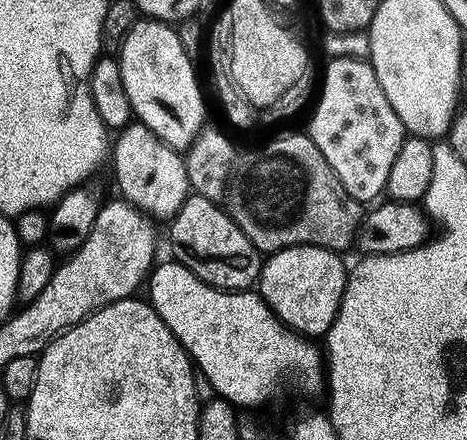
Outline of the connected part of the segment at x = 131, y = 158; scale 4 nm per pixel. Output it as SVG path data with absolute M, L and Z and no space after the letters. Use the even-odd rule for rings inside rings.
M137 120L117 131L115 138L118 139L112 142L112 162L114 158L114 178L122 193L119 195L151 220L173 218L191 193L183 155L161 142Z

